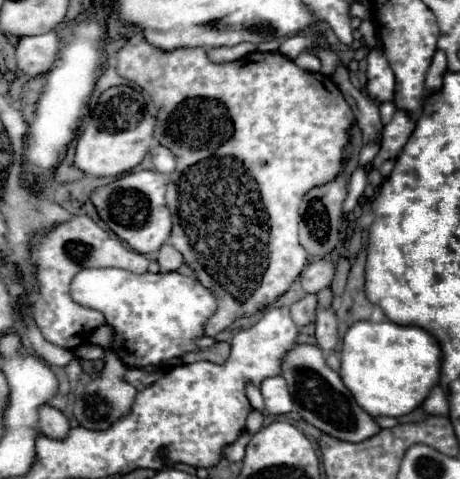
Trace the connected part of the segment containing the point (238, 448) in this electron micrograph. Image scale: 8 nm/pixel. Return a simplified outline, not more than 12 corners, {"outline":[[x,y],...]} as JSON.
{"outline":[[243,431],[235,443],[223,449],[229,463],[239,463],[245,457],[245,447],[251,435]]}

